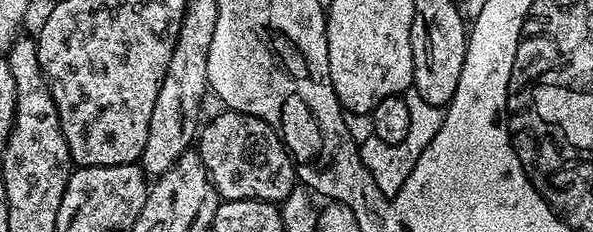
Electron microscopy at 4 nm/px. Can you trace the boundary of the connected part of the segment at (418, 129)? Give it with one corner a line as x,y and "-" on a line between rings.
407,92
405,99
408,103
410,126
408,127
408,135
404,135
404,139
395,145
384,143
381,139
374,136
372,119
369,115
365,113
346,113
348,135
352,135
354,141
361,143
360,152
362,161
368,167
371,175
376,179
382,196
391,199
403,192
408,175
413,169
417,169
418,160
424,151
424,147
428,147
428,143
432,143
436,131
440,131
444,116
441,108
435,107
432,103
424,103
424,99
420,99
420,95
416,92

